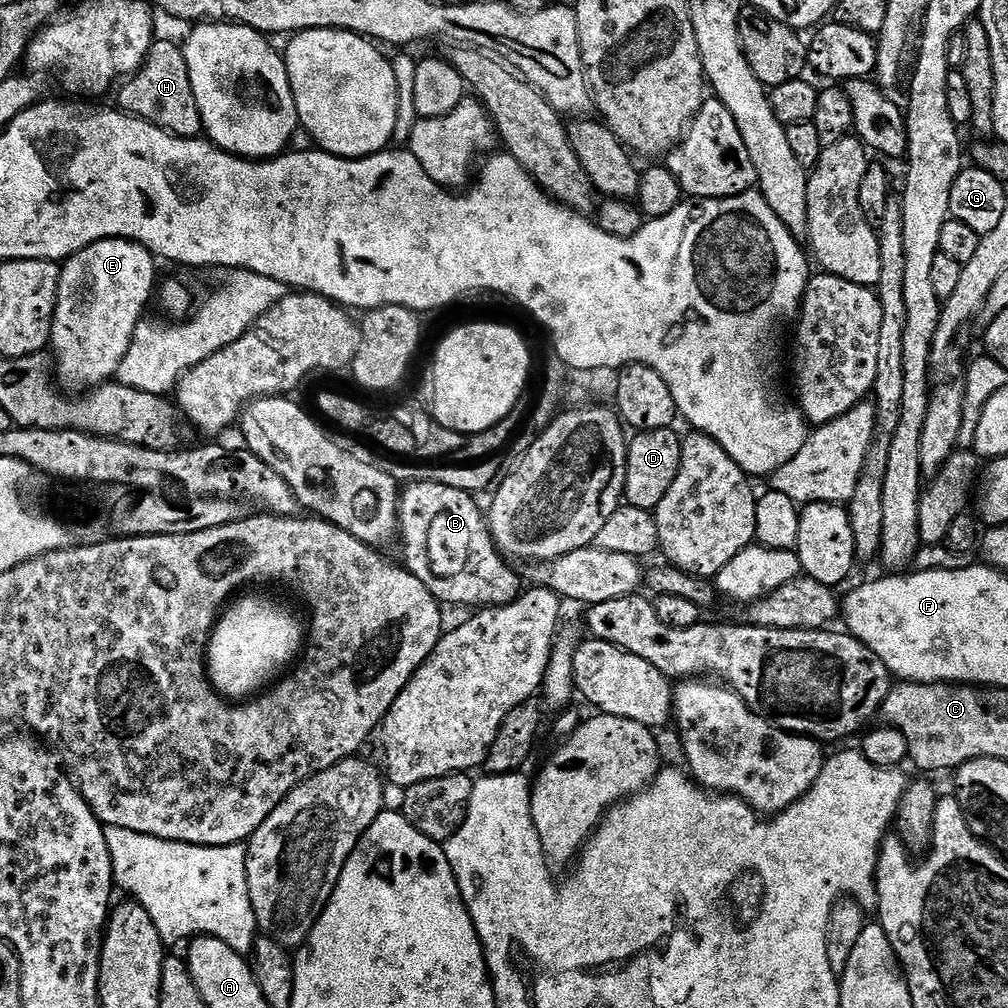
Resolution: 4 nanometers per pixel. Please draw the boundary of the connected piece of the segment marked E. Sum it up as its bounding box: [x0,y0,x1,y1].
[50,240,158,394]

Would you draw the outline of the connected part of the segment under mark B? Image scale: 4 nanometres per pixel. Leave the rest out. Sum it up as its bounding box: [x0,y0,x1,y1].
[398,480,522,608]

